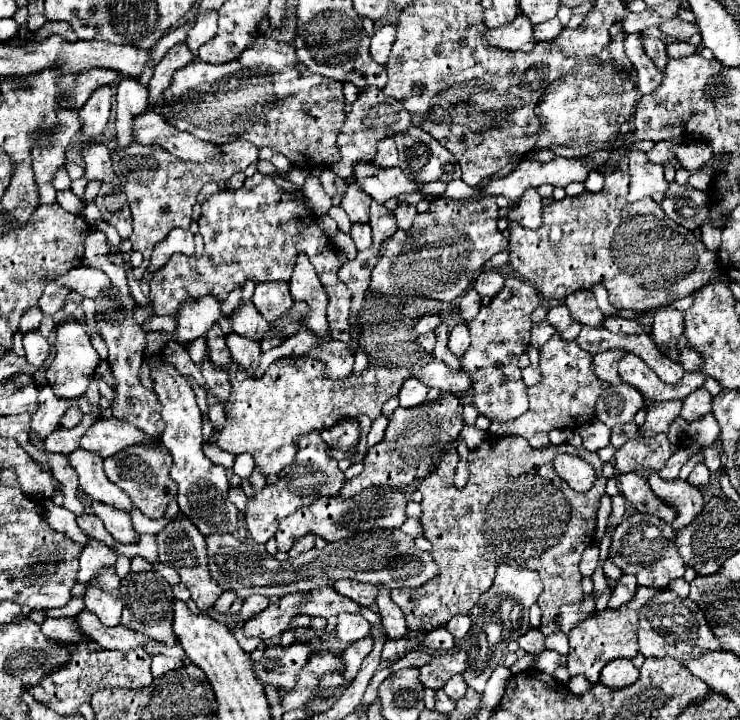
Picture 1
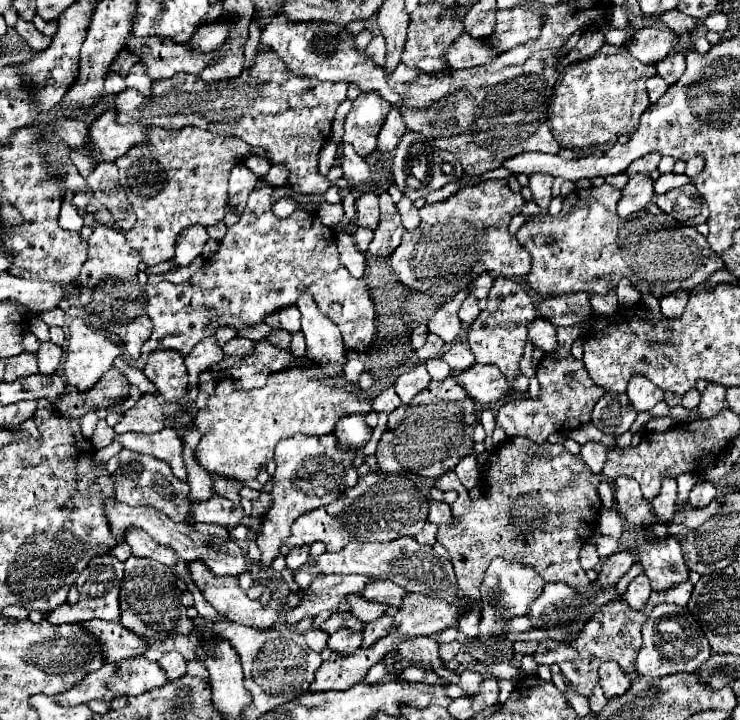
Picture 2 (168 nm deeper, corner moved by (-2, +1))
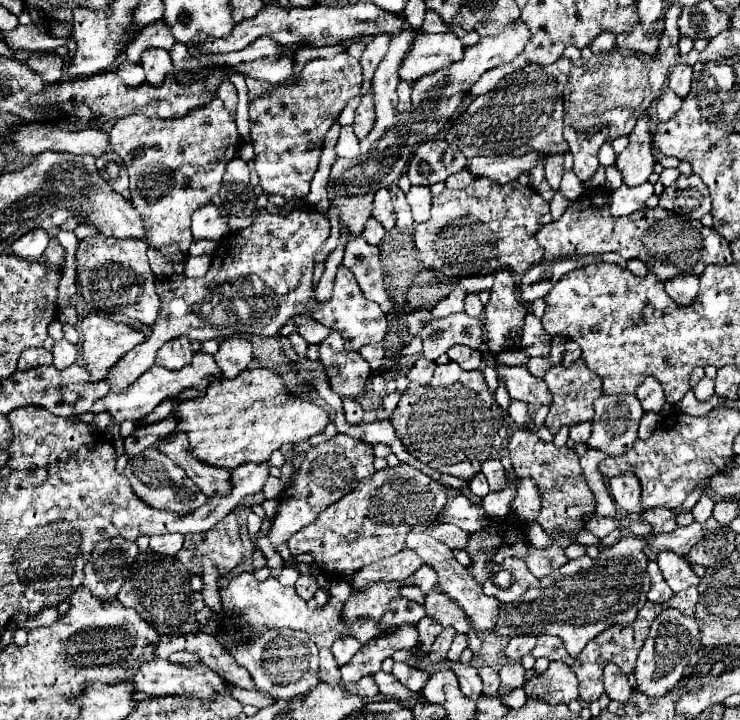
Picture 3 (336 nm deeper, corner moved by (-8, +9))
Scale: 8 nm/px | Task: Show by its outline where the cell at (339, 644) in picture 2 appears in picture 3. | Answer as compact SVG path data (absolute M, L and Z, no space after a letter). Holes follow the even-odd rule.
M338 638L334 644L332 644L332 654L334 654L334 658L336 658L336 662L338 662L338 666L342 666L342 664L346 664L346 662L350 662L350 658L358 652L362 648L362 642L358 642L356 638Z

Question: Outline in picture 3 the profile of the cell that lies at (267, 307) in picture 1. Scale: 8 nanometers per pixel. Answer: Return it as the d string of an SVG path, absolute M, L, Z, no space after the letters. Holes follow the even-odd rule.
M294 316L292 320L294 320L300 336L304 340L308 340L310 344L318 344L318 342L322 342L322 338L326 338L326 334L330 334L330 328L326 328L324 324L318 324L314 318Z

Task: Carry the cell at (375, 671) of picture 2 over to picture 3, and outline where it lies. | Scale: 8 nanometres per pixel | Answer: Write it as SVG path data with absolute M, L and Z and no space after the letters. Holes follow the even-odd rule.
M368 674L364 676L360 682L354 682L354 684L344 684L346 690L352 690L364 698L374 698L378 694L378 688L376 688L376 682L374 682L374 676Z

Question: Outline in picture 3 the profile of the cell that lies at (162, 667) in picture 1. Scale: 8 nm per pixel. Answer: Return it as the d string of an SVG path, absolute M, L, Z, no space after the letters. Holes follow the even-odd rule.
M174 652L174 654L170 656L170 662L174 662L174 664L194 664L194 662L198 662L198 660L200 660L198 654L190 652Z

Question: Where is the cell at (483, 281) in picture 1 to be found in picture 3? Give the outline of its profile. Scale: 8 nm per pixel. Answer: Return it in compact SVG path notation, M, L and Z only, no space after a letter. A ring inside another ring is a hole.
M486 274L486 276L464 276L460 278L460 286L466 292L482 292L482 290L490 290L494 284L494 274Z

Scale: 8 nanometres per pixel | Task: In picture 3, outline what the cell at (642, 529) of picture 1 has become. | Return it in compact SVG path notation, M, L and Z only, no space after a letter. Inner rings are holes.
M666 550L666 552L658 554L656 562L658 562L668 586L672 588L672 592L686 590L686 588L696 586L700 582L700 578L692 572L692 568L684 556L678 556L678 554Z

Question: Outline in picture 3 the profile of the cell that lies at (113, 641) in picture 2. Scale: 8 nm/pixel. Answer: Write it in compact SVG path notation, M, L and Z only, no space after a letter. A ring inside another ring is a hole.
M160 636L156 648L154 648L154 656L156 658L168 658L172 652L184 650L184 636Z

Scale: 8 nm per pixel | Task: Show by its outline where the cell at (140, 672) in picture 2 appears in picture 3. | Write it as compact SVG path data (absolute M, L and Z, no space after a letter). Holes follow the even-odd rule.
M154 658L154 660L144 662L144 664L134 672L132 688L138 690L138 692L144 692L144 694L150 694L150 696L186 694L186 696L198 696L198 698L202 698L202 700L212 698L212 694L216 694L216 692L228 694L228 690L224 688L224 680L222 680L218 674L214 674L210 668L206 668L202 662L184 666L184 664L172 664L170 660L160 660L160 658Z

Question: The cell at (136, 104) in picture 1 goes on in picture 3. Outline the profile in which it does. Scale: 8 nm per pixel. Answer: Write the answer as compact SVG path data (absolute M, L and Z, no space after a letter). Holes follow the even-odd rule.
M148 48L146 54L142 54L142 68L146 72L146 82L148 84L162 84L164 76L172 72L172 62L170 54L160 48Z

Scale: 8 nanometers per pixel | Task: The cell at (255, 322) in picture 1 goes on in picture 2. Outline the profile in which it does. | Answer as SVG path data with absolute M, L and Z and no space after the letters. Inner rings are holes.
M274 330L274 332L272 332L272 336L270 336L268 340L270 340L270 342L278 342L278 346L280 346L282 350L286 350L286 348L290 348L292 334L288 334L286 330Z

